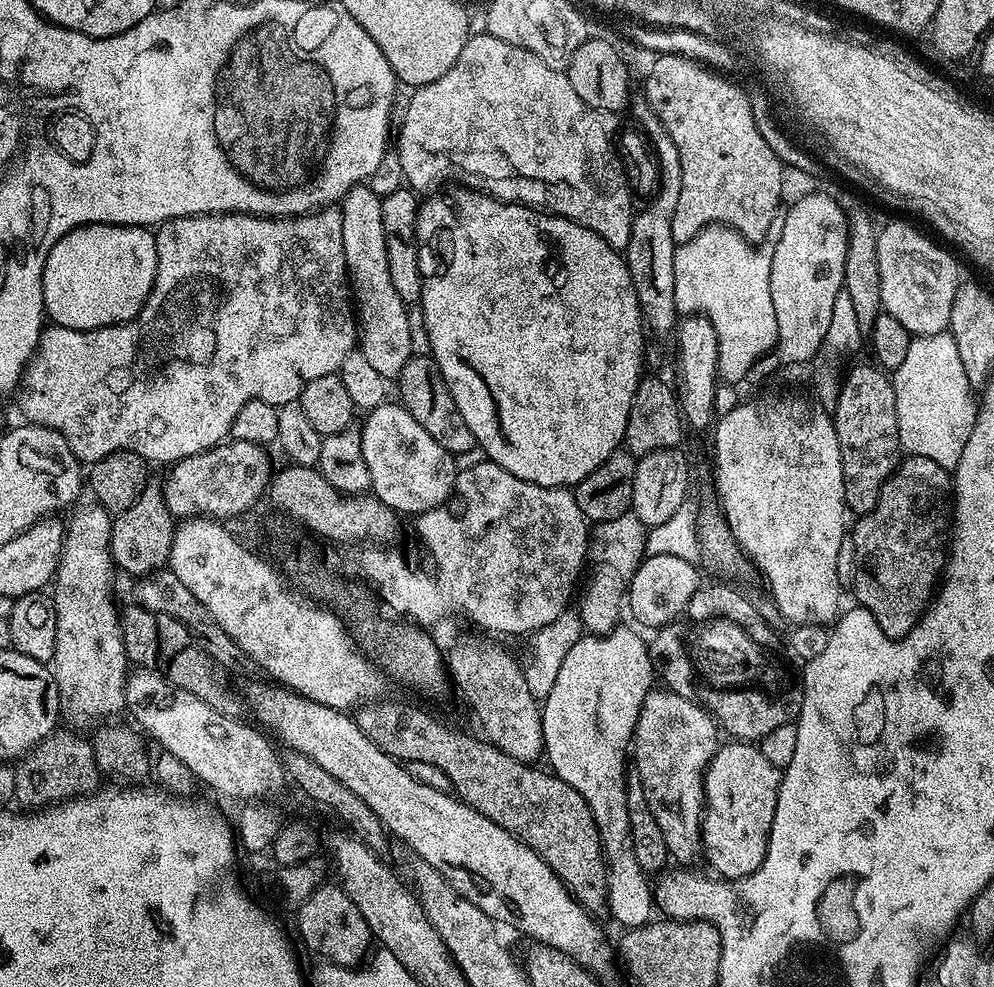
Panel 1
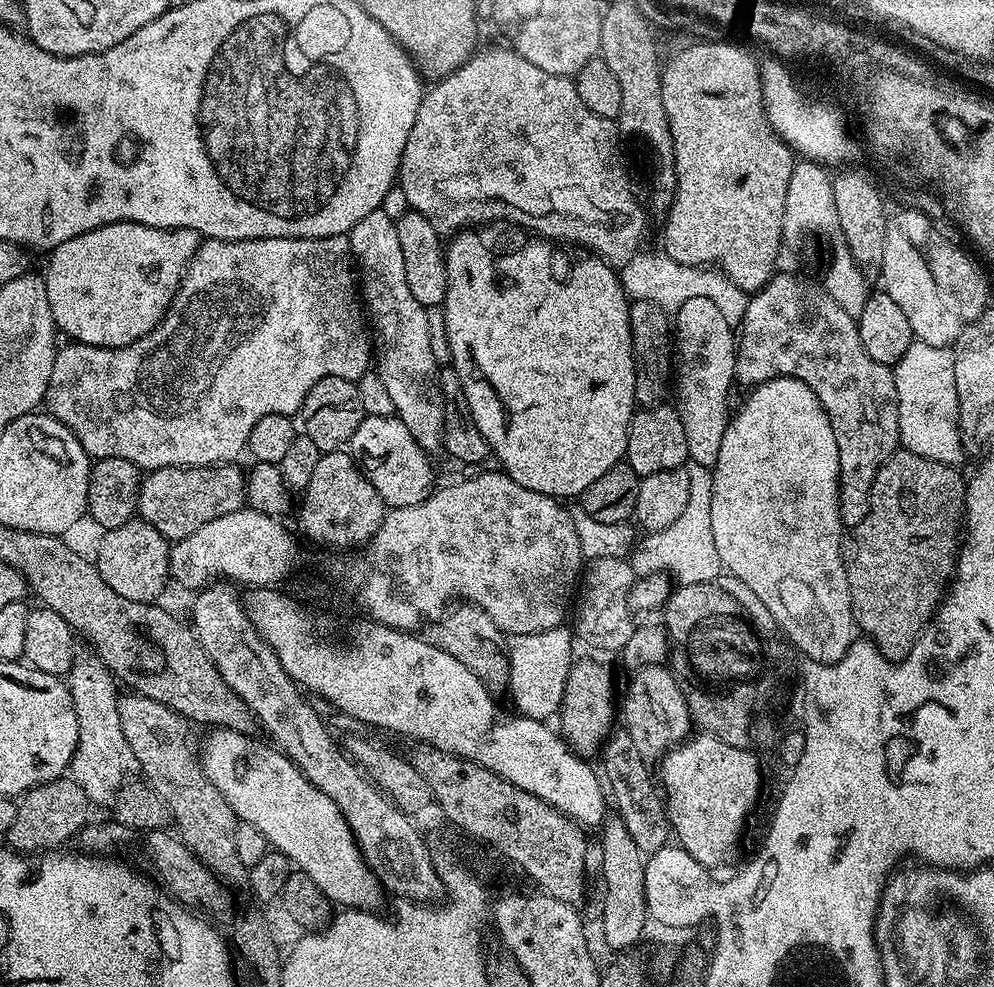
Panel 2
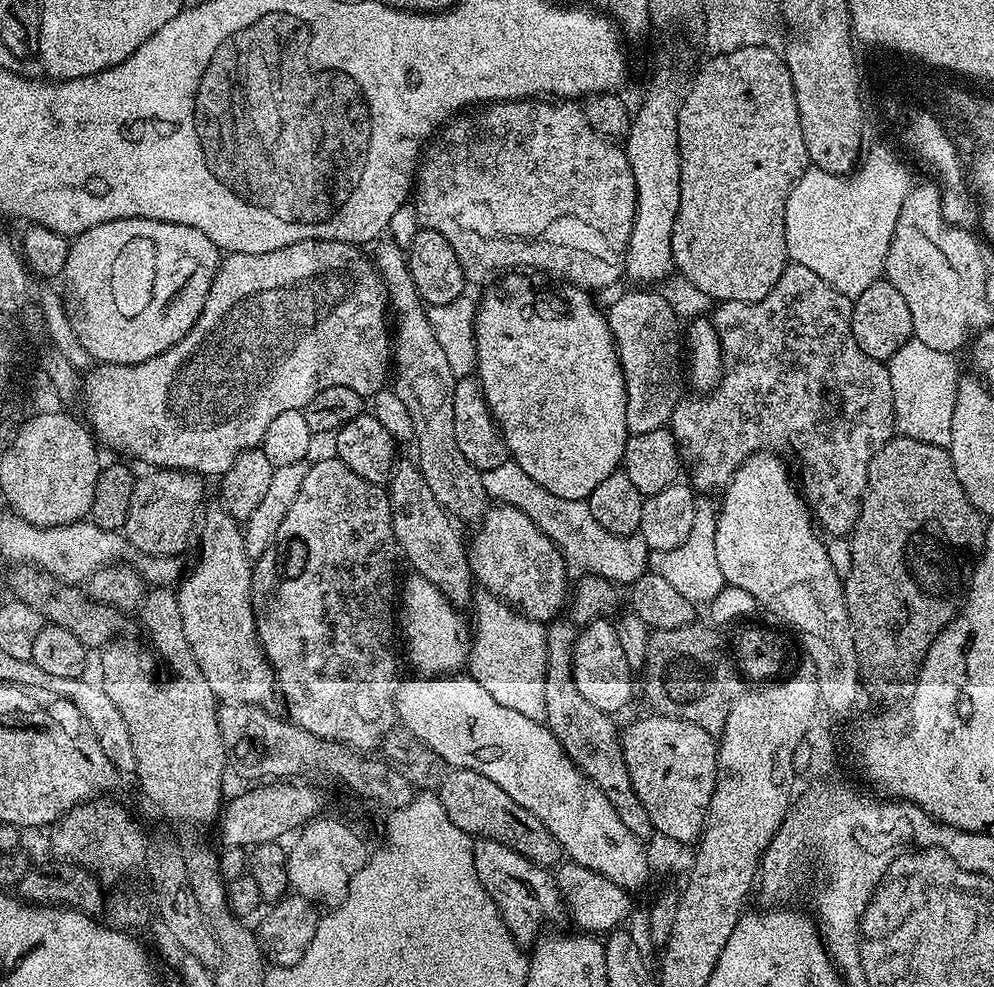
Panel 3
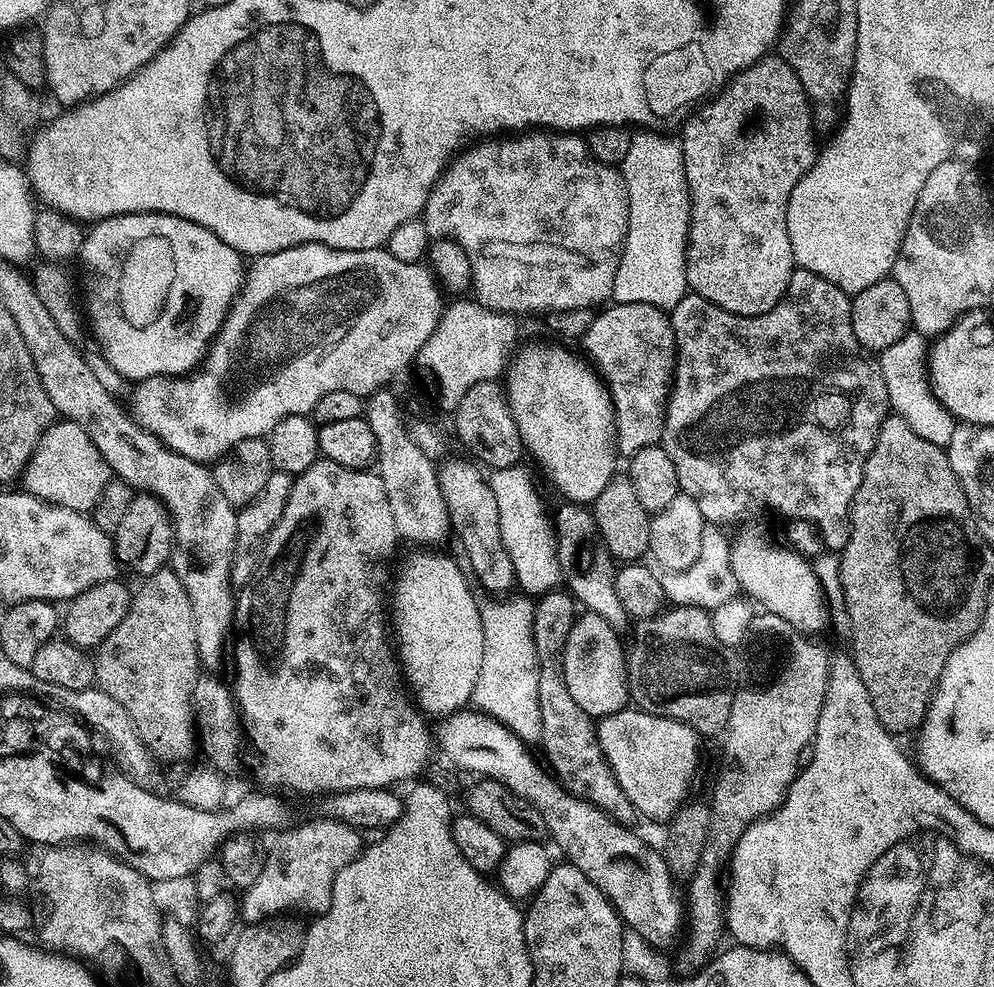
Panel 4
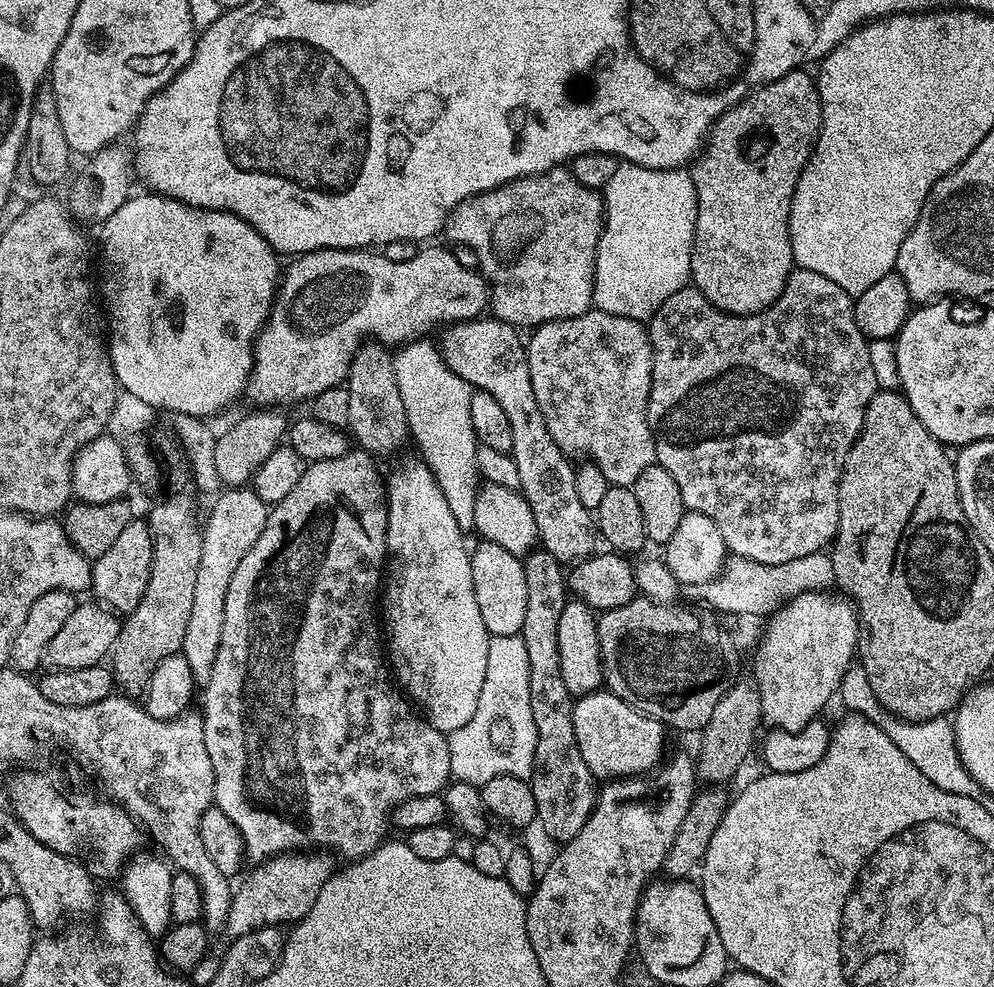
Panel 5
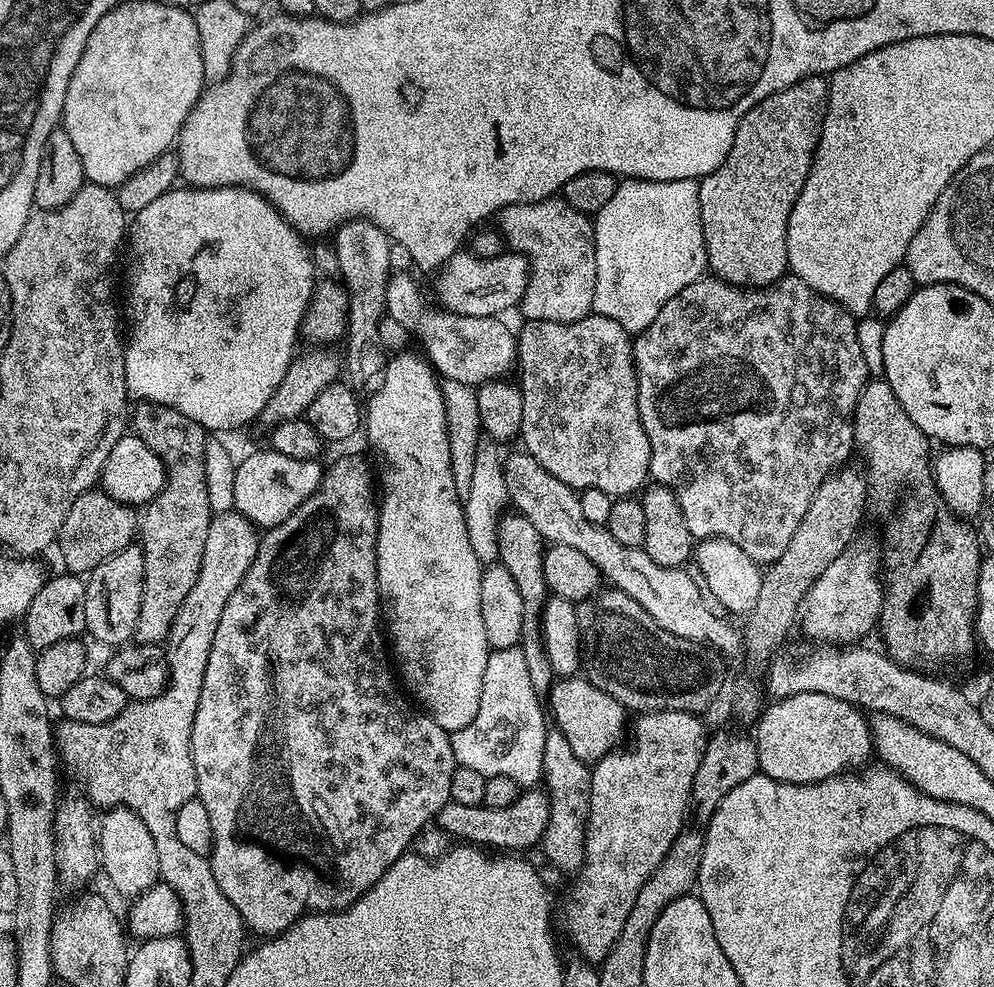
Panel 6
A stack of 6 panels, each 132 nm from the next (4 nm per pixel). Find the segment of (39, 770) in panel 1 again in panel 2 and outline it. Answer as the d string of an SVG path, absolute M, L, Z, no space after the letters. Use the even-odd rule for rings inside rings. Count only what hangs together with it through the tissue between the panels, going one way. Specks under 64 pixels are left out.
M71 778L53 780L52 783L32 788L19 797L14 826L6 834L7 847L21 854L47 854L59 849L88 820L90 801Z

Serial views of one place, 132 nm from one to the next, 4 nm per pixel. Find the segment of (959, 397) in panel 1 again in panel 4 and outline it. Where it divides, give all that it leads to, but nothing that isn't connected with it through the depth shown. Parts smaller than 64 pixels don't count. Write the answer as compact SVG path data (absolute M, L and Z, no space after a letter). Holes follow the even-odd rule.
M909 330L902 338L898 338L898 342L894 342L894 346L886 346L886 350L879 353L878 359L880 369L882 370L882 378L886 382L889 409L891 409L895 415L905 420L910 426L910 430L914 430L914 434L918 434L918 438L926 438L926 442L934 442L934 446L947 449L950 438L954 438L954 430L958 427L958 424L957 421L949 415L948 411L937 402L936 396L933 395L928 385L926 359L930 351L929 346L929 341L921 332Z

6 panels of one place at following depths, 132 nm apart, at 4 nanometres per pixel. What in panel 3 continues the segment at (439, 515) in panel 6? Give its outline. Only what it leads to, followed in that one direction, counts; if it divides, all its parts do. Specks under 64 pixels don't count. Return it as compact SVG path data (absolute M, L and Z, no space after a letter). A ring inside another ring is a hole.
M409 575L398 596L398 632L404 635L408 656L424 676L456 674L465 667L470 651L470 632L464 629L457 605L451 604L426 577ZM404 588L404 593L403 592ZM401 595L401 596L400 596Z

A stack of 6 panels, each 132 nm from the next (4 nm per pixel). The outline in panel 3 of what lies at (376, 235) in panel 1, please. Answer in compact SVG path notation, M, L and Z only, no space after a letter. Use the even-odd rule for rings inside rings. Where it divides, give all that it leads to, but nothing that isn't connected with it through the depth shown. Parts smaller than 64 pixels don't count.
M389 238L381 239L375 248L374 263L384 280L391 311L395 313L394 391L406 405L410 422L414 422L415 463L422 478L426 478L426 486L430 486L430 494L434 494L449 516L457 521L479 521L489 507L490 497L482 486L481 472L466 462L462 450L458 450L458 438L454 438L454 390L458 377L450 370L438 338L434 338L426 305L420 299L418 286L414 286L414 278L410 278L405 249Z

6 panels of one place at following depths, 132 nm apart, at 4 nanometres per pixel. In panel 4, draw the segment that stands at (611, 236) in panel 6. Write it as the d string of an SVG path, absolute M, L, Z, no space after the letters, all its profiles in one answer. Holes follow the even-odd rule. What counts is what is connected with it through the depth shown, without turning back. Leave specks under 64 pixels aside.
M650 130L637 131L626 158L618 165L628 195L628 229L612 286L612 300L617 304L646 302L670 310L689 291L684 256L688 252L692 203L688 200L684 152L679 139L666 139Z

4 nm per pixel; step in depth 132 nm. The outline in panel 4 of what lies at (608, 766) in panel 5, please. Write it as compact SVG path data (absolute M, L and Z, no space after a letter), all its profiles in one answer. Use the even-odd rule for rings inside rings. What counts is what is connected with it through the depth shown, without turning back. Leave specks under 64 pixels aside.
M635 707L623 708L609 716L599 717L596 724L596 737L600 743L602 754L612 767L614 778L618 778L618 786L626 790L626 798L634 802L637 813L641 817L649 816L652 820L667 822L685 803L688 787L696 776L696 763L700 760L701 737L690 726L665 716L655 716L649 712L641 712Z

